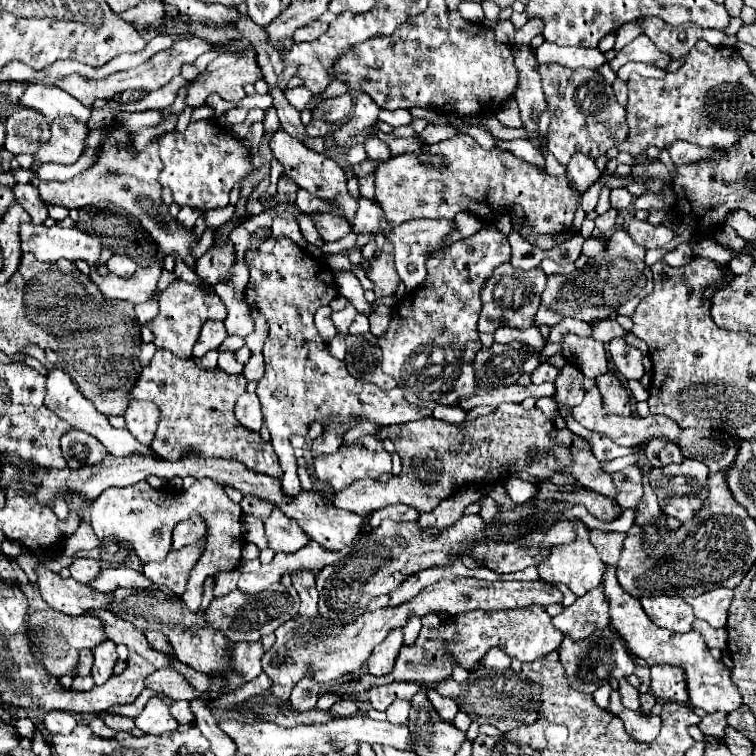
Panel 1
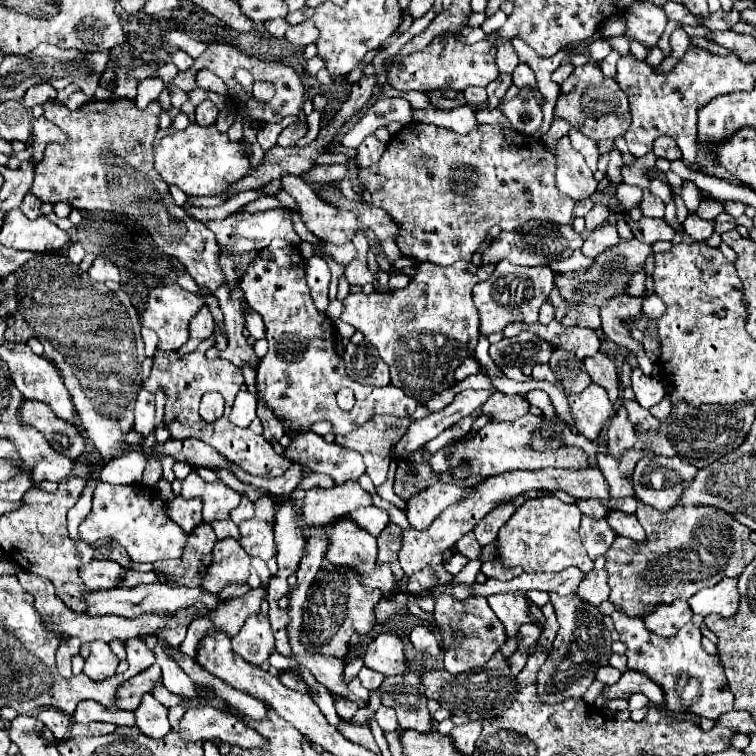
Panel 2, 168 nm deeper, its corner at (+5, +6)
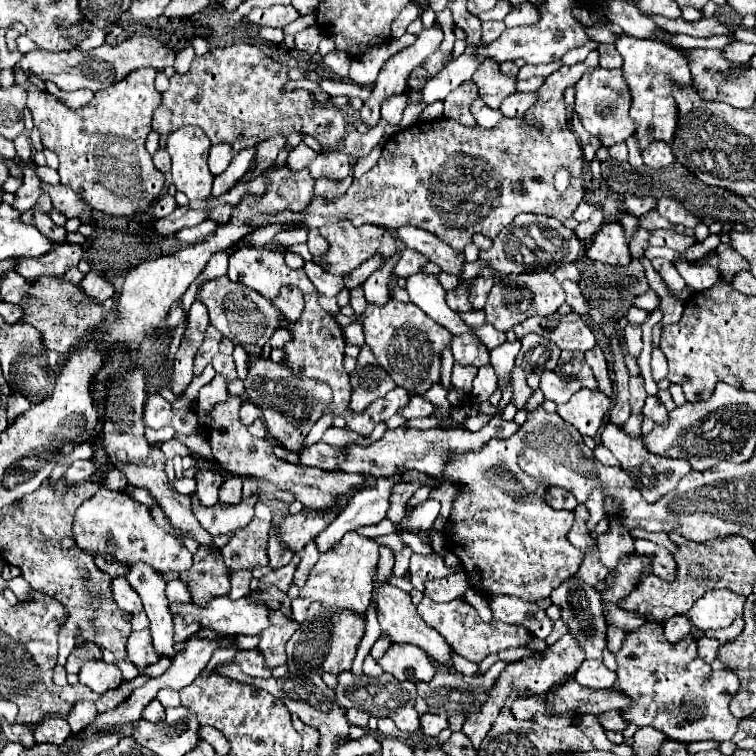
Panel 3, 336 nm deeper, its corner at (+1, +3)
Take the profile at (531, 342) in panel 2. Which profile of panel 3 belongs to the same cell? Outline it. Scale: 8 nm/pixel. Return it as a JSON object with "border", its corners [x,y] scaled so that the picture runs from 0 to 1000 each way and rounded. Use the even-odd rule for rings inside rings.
{"border":[[[696,442],[688,452],[690,460],[683,471],[683,484],[688,484],[696,495],[717,495],[720,489],[735,487],[741,460],[733,452],[720,450],[712,442]]]}

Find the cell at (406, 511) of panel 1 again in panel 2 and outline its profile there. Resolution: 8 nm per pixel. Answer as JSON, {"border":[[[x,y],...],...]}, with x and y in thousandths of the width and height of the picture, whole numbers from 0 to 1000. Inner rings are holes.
{"border":[[[495,668],[489,671],[479,671],[479,673],[471,673],[468,679],[460,679],[458,687],[466,687],[474,697],[484,700],[489,708],[500,710],[505,705],[505,700],[513,694],[516,684],[513,684],[513,676],[508,673],[500,673]]]}

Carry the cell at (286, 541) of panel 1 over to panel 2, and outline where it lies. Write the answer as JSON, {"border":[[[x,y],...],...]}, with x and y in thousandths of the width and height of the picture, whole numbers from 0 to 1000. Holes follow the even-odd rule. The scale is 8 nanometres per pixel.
{"border":[[[344,657],[336,665],[336,687],[315,694],[317,721],[331,737],[354,742],[362,737],[362,668],[357,657]]]}

